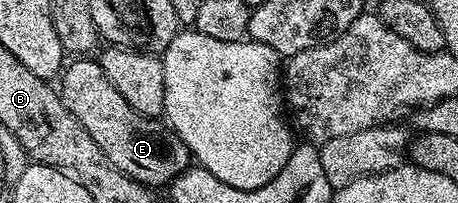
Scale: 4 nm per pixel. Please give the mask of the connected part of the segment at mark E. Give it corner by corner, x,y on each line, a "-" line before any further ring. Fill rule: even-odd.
93,57
74,58
73,64
70,67
68,64
60,76
59,94
65,108
82,123
87,133
91,133
91,137
95,137
99,149
103,149
109,161
124,175
146,185
172,184
178,175
191,166
189,150
164,126
161,128
156,118
131,109
131,105
123,101
123,93
119,93
119,89
115,89
115,85
111,85
103,73
100,62
89,58

